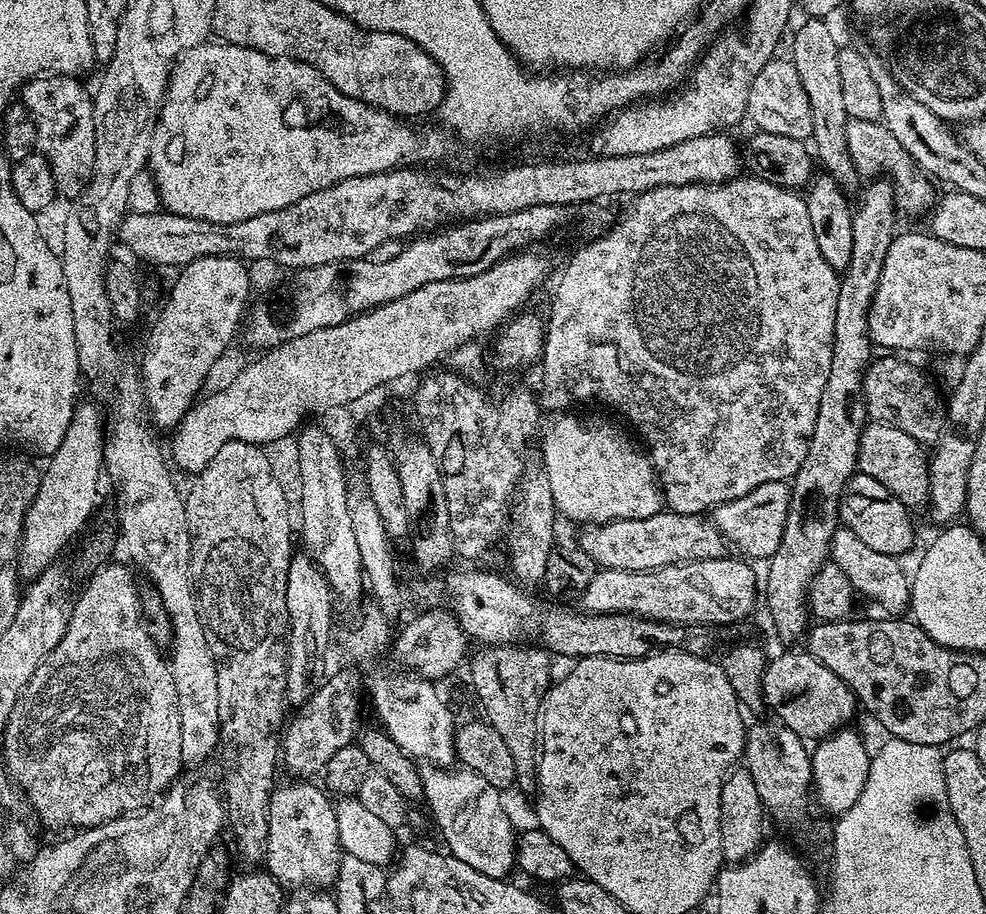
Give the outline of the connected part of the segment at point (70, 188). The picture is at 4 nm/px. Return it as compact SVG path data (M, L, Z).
M41 74L22 89L22 103L28 107L36 127L36 148L50 162L56 191L75 198L91 182L94 170L94 114L90 92L75 76Z

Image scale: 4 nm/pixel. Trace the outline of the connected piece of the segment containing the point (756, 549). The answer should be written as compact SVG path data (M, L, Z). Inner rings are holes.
M785 481L766 482L750 490L750 494L742 498L719 505L714 512L714 523L731 543L733 540L745 552L745 557L753 561L767 561L776 553L782 542L782 530L786 526L786 514L790 510L791 497L791 487Z

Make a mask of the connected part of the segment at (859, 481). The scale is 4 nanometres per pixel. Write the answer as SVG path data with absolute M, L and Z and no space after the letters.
M859 471L850 477L844 487L840 511L843 527L852 530L871 547L880 548L884 544L884 532L888 532L887 551L897 558L904 558L916 540L916 532L912 529L913 513L897 496L892 496L890 490L886 490L886 486L882 486L878 478L870 478Z

